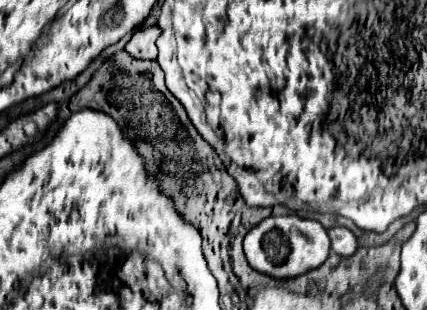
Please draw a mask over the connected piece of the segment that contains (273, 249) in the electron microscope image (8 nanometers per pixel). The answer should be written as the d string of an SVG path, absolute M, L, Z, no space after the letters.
M282 215L268 217L252 227L252 231L244 237L244 253L250 267L256 271L276 279L290 279L320 267L330 253L330 241L326 229L318 221L302 219L298 215Z

